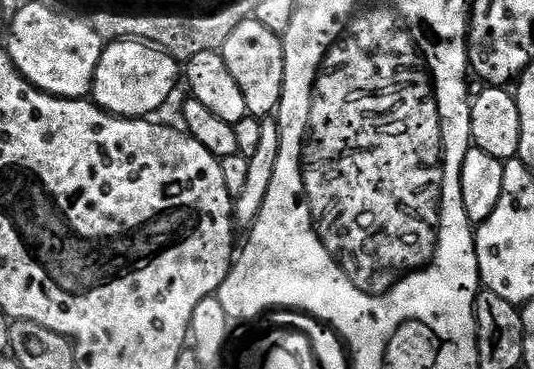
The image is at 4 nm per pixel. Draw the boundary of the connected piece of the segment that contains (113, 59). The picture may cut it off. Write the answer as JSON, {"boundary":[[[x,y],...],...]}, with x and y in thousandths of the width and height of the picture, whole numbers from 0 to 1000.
{"boundary":[[[217,108],[191,133],[191,154],[176,203],[172,271],[213,314],[273,320],[324,255],[331,217],[335,225],[335,165],[313,141],[264,108]]]}

